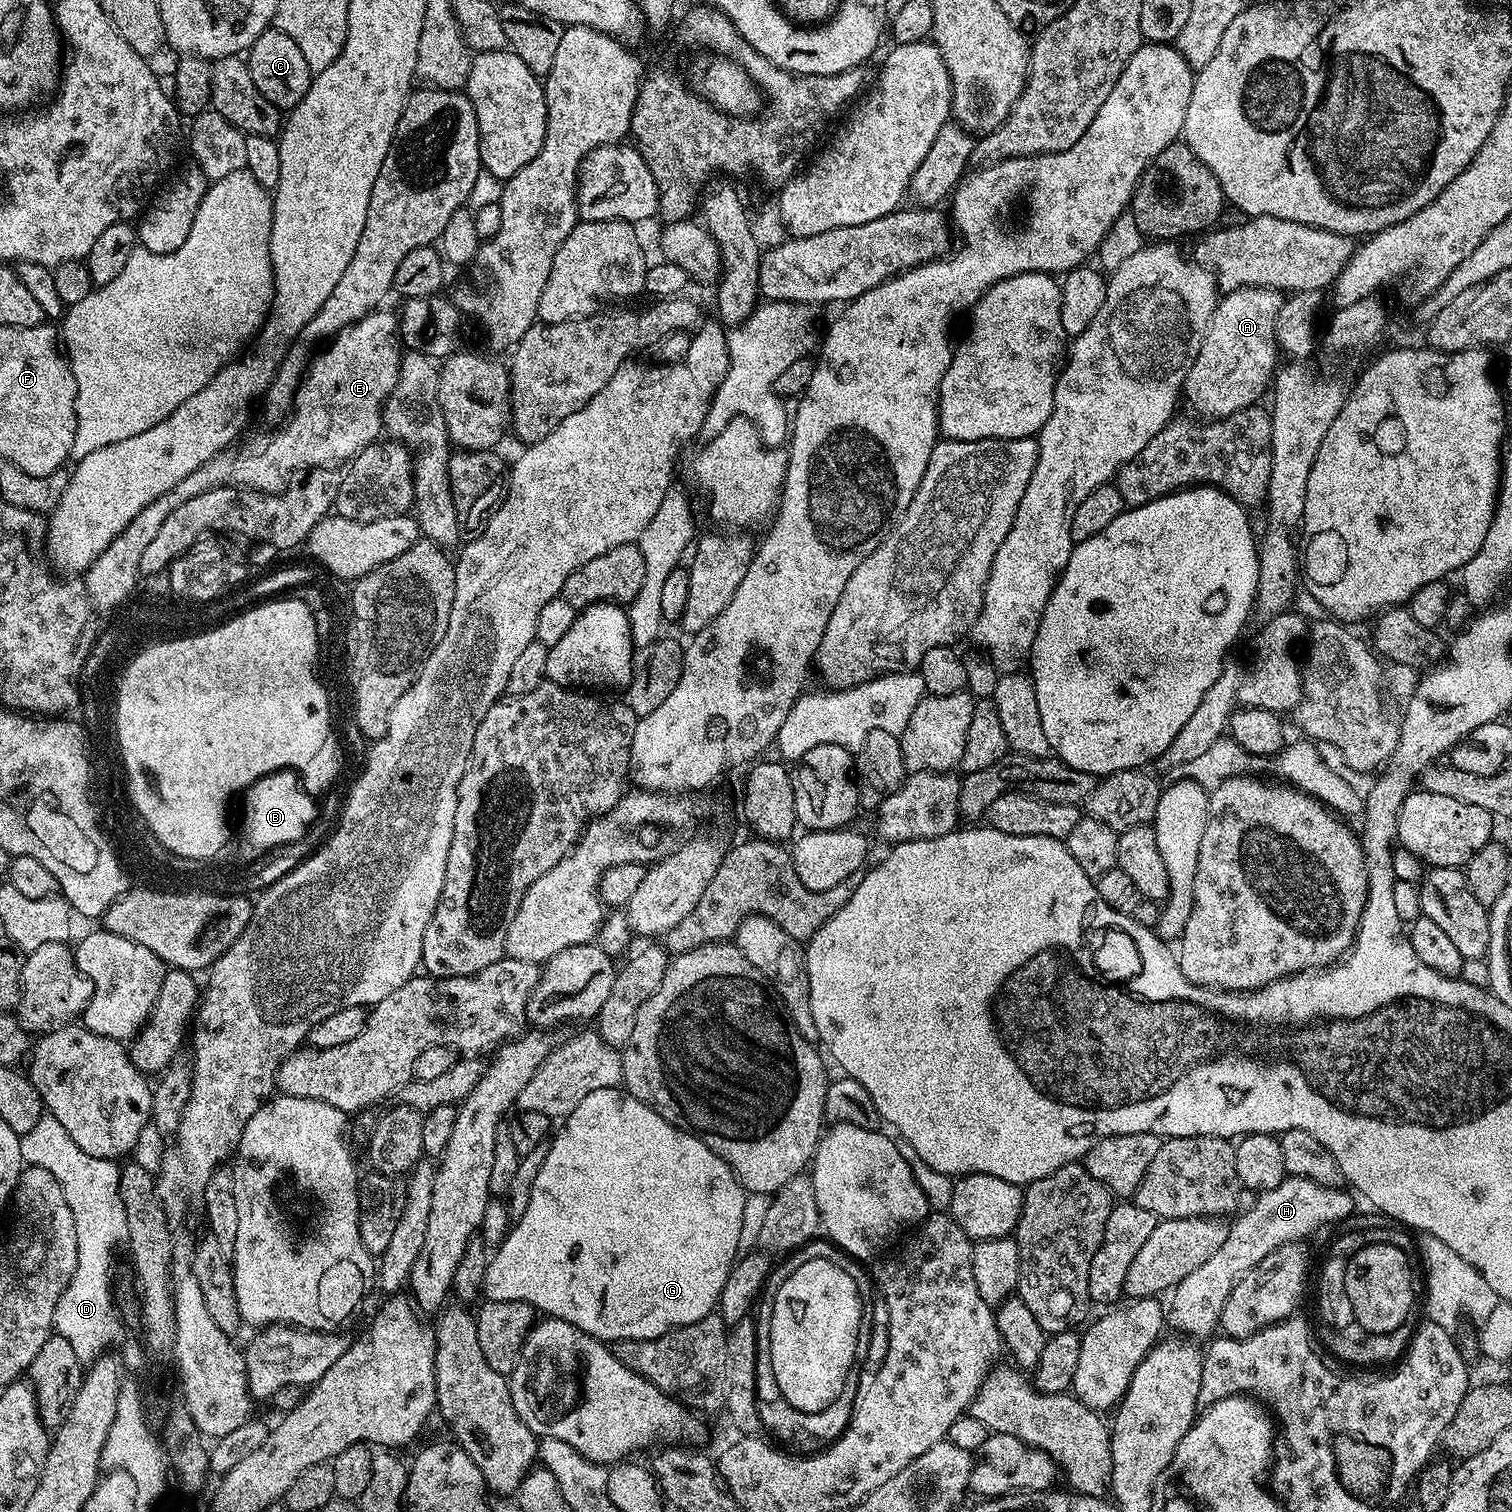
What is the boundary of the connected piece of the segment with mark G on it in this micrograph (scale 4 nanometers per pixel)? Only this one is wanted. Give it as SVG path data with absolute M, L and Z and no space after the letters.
M619 1087L594 1090L594 1094L586 1094L586 1098L578 1102L572 1113L563 1117L561 1124L564 1125L560 1133L558 1128L548 1144L546 1162L542 1162L542 1170L538 1170L538 1178L534 1178L534 1190L530 1190L530 1206L526 1206L526 1214L522 1214L522 1218L509 1227L508 1235L498 1250L491 1253L484 1275L483 1295L488 1300L498 1302L526 1302L537 1313L553 1320L570 1322L578 1326L578 1330L605 1342L658 1338L670 1330L713 1315L720 1302L722 1286L726 1286L726 1278L738 1259L738 1234L742 1234L746 1189L741 1186L730 1166L718 1158L710 1146L701 1142L699 1136L666 1122L662 1114Z

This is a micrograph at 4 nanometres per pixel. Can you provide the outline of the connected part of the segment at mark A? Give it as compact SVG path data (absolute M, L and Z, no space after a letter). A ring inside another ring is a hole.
M1239 288L1237 292L1229 292L1217 303L1212 311L1212 320L1208 323L1208 333L1204 336L1202 350L1198 350L1198 358L1190 366L1188 376L1184 380L1183 399L1196 413L1204 418L1223 420L1244 408L1253 407L1260 395L1269 391L1277 371L1276 356L1276 315L1282 303L1281 293L1274 288Z

